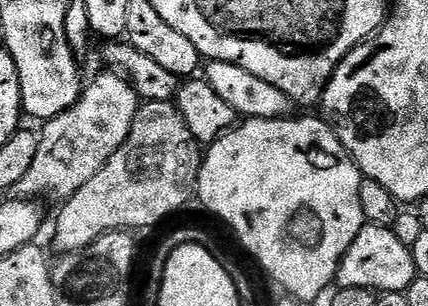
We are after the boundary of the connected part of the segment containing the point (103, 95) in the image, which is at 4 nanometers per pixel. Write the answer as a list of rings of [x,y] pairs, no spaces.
[[[102,70],[91,84],[89,81],[83,87],[71,108],[41,125],[36,158],[32,158],[28,174],[20,178],[17,195],[22,198],[51,196],[57,202],[69,200],[84,182],[92,182],[108,158],[124,146],[139,107],[136,90],[127,80],[116,72]]]

